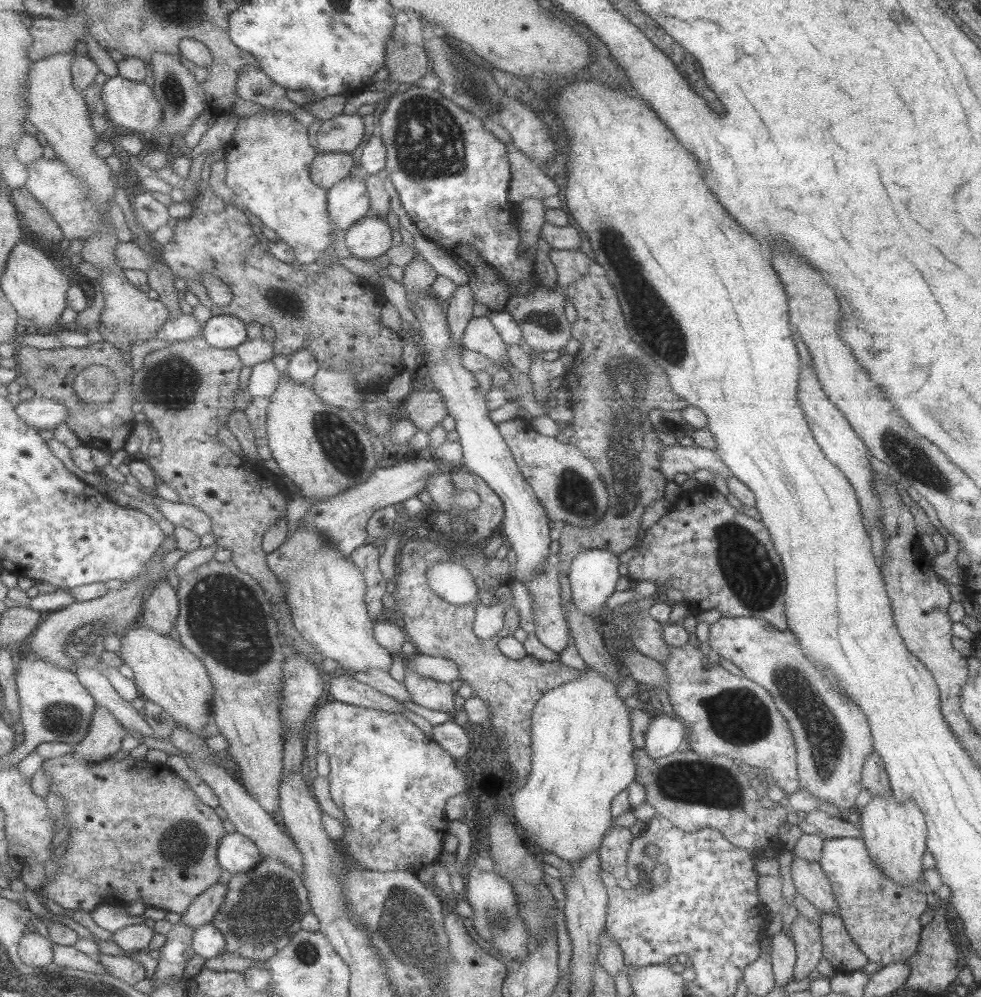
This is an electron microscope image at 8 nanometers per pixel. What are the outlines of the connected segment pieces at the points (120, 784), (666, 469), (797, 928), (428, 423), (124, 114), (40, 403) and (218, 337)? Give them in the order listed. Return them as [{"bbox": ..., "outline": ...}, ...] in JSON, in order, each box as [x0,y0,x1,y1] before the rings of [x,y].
[{"bbox":[41,751,228,915],"outline":[[[71,751],[57,758],[44,759],[41,765],[44,772],[50,774],[51,784],[50,792],[56,794],[64,800],[63,824],[67,824],[69,833],[67,833],[66,851],[57,858],[59,870],[53,875],[44,886],[44,894],[52,898],[67,910],[84,910],[92,912],[94,908],[103,903],[112,905],[129,905],[131,902],[141,900],[147,907],[164,909],[165,911],[177,912],[181,915],[200,897],[206,890],[215,886],[221,880],[223,869],[220,865],[218,852],[221,841],[227,836],[228,828],[224,825],[223,818],[217,814],[215,808],[207,806],[195,792],[189,787],[189,784],[178,778],[176,774],[169,770],[169,767],[163,760],[154,760],[148,757],[131,757],[130,755],[122,759],[115,759],[115,756],[106,758],[103,762],[86,763],[80,759],[77,751]]]},{"bbox":[658,445,731,481],"outline":[[[663,445],[658,452],[660,458],[659,470],[662,471],[667,481],[673,481],[675,474],[683,473],[689,476],[703,468],[711,472],[717,472],[723,478],[731,476],[730,470],[721,462],[714,449],[705,449],[695,445],[680,446]]]},{"bbox":[789,915,822,980],"outline":[[[797,915],[789,926],[796,961],[792,980],[801,980],[815,972],[817,961],[822,957],[820,928],[806,916]]]},{"bbox":[402,390,450,432],"outline":[[[435,390],[411,393],[402,407],[417,430],[423,432],[431,432],[450,415],[444,396]]]},{"bbox":[101,75,165,138],"outline":[[[117,75],[113,78],[109,77],[102,88],[101,96],[106,107],[106,115],[113,123],[129,128],[135,134],[145,138],[155,130],[160,130],[165,119],[165,112],[163,112],[163,104],[159,102],[160,98],[156,90],[149,84],[133,82]]]},{"bbox":[16,397,67,429],"outline":[[[33,397],[16,406],[21,420],[39,429],[52,429],[67,420],[67,408],[55,398]]]},{"bbox":[203,314,249,349],"outline":[[[231,314],[212,316],[205,322],[203,336],[211,346],[237,349],[249,339],[247,322]]]}]

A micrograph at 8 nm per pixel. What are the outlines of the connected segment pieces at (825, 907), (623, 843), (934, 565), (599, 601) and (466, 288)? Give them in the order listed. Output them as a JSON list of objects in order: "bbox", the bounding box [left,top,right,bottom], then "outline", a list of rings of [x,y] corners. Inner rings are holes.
[{"bbox":[790,853,838,913],"outline":[[[793,853],[790,873],[796,892],[817,910],[823,913],[837,912],[838,906],[833,900],[829,881],[818,862],[801,859]]]},{"bbox":[596,825,633,889],"outline":[[[615,825],[606,831],[596,850],[600,868],[613,874],[622,889],[633,888],[631,881],[626,877],[627,869],[625,868],[625,854],[633,839],[627,827]]]},{"bbox":[930,524,964,584],"outline":[[[935,524],[935,531],[941,534],[941,537],[945,539],[945,552],[941,554],[937,553],[934,557],[930,558],[930,567],[934,570],[941,579],[947,583],[963,584],[964,571],[955,562],[957,552],[959,550],[957,541],[951,537],[951,534],[945,531],[945,528],[937,526]]]},{"bbox":[568,549,620,621],"outline":[[[587,549],[580,551],[571,561],[568,578],[570,583],[570,602],[587,616],[602,621],[611,613],[605,607],[605,600],[615,592],[615,584],[619,578],[617,566],[620,566],[617,555],[604,549]]]},{"bbox":[447,283,475,345],"outline":[[[470,283],[459,285],[448,303],[447,318],[452,326],[452,335],[456,343],[462,345],[469,321],[473,320],[475,297]]]}]

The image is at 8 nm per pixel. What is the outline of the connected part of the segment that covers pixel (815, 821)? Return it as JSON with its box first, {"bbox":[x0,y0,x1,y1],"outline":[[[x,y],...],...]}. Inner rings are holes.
{"bbox":[797,811,861,841],"outline":[[[810,811],[797,823],[802,833],[815,834],[823,841],[828,838],[857,838],[861,836],[857,824],[847,822],[844,817],[829,817],[823,811]]]}

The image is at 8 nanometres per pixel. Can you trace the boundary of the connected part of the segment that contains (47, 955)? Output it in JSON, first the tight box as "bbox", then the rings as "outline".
{"bbox":[19,927,54,968],"outline":[[[34,927],[20,940],[19,954],[27,966],[44,968],[54,962],[52,941],[41,936]]]}

